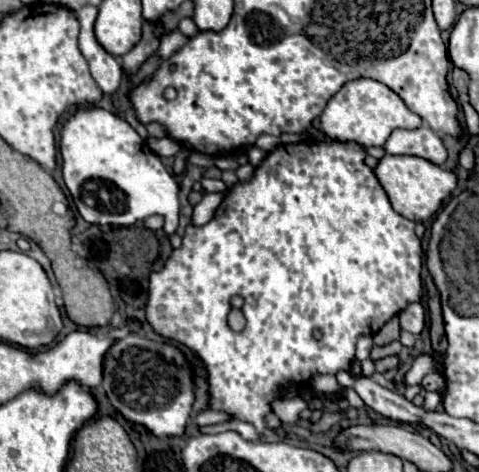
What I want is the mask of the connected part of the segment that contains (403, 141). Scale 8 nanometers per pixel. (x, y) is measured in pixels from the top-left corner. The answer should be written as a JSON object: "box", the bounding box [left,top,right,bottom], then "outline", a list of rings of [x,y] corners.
{"box":[385,127,445,167],"outline":[[[429,127],[393,131],[385,143],[385,151],[389,155],[417,155],[439,167],[445,165],[445,145]]]}

